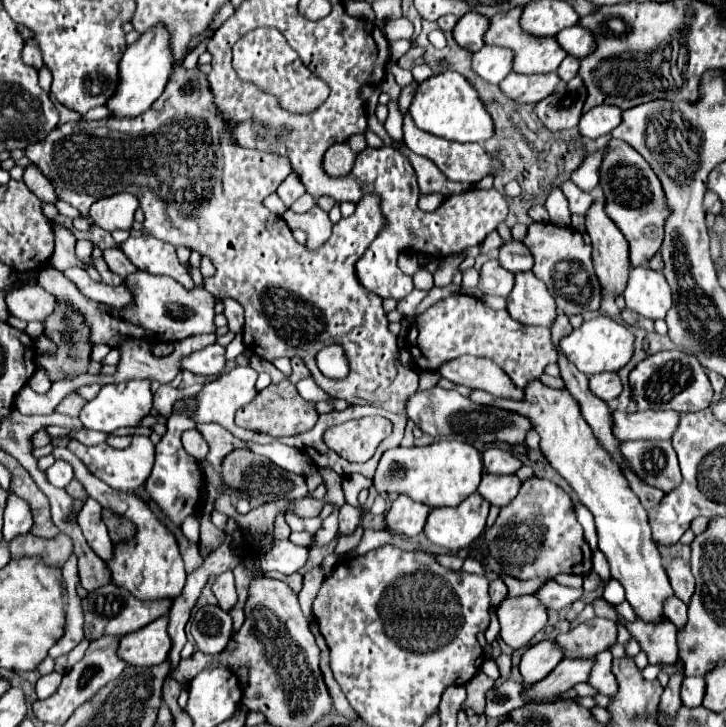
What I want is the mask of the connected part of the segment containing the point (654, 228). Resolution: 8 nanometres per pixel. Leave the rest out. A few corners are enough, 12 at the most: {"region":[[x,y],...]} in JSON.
{"region":[[628,143],[600,163],[606,215],[646,265],[668,215],[660,179]]}

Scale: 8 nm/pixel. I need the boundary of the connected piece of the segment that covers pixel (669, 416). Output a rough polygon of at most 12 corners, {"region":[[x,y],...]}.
{"region":[[614,411],[614,435],[672,439],[678,411]]}

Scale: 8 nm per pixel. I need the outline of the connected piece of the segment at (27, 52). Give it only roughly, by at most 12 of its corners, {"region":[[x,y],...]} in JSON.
{"region":[[34,39],[24,43],[22,59],[40,69],[44,65],[38,43]]}

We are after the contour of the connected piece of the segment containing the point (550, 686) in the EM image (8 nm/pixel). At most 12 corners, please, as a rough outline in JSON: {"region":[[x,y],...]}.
{"region":[[564,659],[548,677],[526,687],[542,701],[586,681],[592,659]]}

